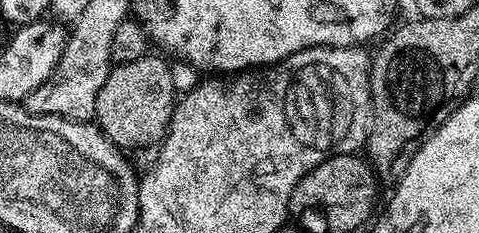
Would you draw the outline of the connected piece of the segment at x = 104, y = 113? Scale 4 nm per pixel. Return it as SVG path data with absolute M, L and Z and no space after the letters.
M155 53L138 57L138 61L117 63L106 77L106 85L98 89L95 122L104 136L117 147L152 147L163 140L172 120L172 109L178 99L178 90L172 84L172 71L164 59Z

